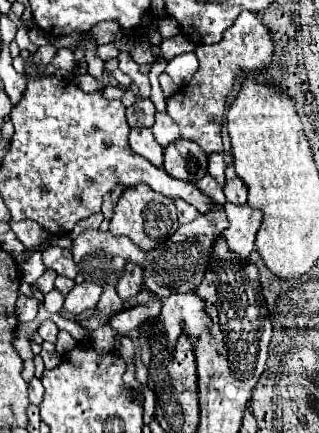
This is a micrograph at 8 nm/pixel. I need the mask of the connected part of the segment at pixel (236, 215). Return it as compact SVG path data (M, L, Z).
M226 203L224 211L228 215L230 225L222 231L232 253L246 259L254 251L254 237L262 221L262 213L248 205L232 205Z

